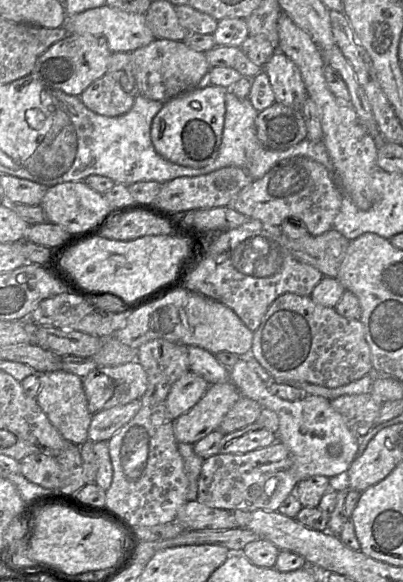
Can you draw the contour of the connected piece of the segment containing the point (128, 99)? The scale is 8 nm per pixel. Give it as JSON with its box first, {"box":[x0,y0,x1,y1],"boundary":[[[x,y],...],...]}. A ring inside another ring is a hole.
{"box":[79,73,135,117],"boundary":[[[107,73],[93,81],[79,97],[89,110],[106,117],[126,114],[133,107],[135,99]]]}

